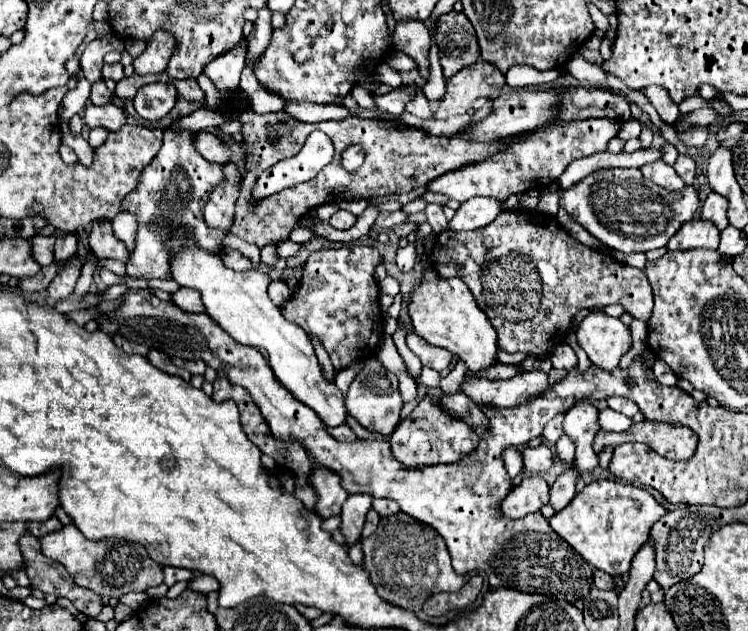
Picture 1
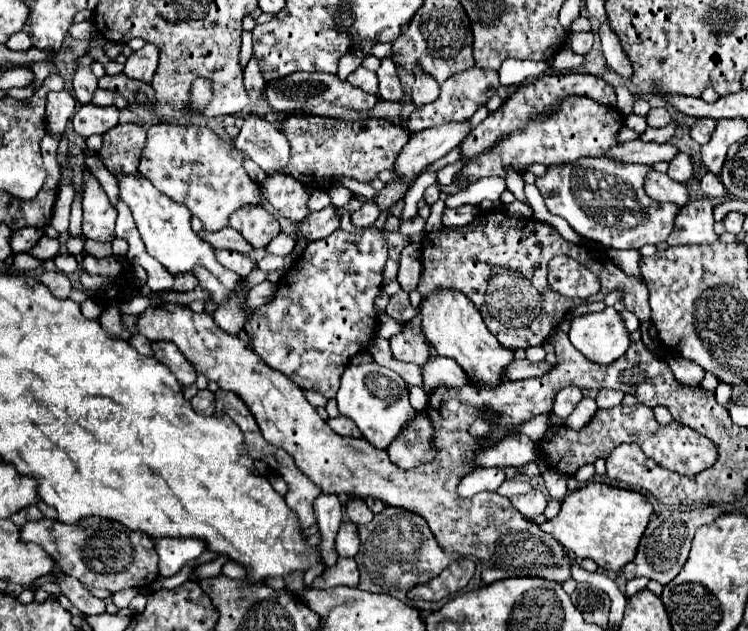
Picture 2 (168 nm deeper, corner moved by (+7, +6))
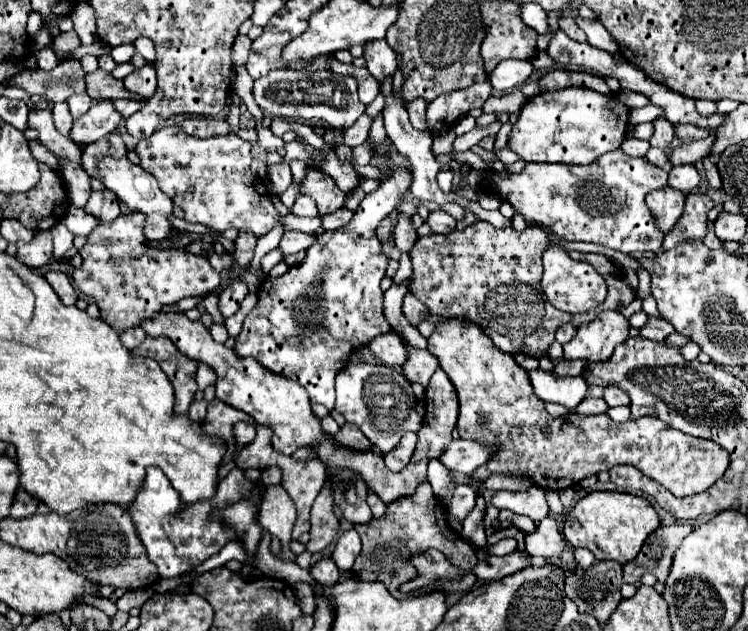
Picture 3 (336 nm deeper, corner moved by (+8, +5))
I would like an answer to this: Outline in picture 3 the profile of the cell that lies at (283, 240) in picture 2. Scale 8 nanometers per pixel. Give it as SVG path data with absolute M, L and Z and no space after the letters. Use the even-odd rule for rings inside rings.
M274 249L274 251L270 251L268 255L264 255L264 259L262 259L262 271L268 275L270 273L270 269L276 265L276 263L280 263L282 261L282 253L278 251L278 249Z

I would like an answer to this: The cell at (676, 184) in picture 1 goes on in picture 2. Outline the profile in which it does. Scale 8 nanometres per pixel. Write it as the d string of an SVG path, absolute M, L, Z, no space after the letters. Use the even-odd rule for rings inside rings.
M653 168L645 176L645 192L653 200L659 200L659 202L677 202L681 206L685 206L689 202L685 184L673 182L673 178L669 178L667 174L657 172Z

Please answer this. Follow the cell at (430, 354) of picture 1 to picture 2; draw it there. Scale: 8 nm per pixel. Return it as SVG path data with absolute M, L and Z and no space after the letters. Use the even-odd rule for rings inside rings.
M418 313L401 334L393 336L389 340L391 352L401 362L413 362L413 364L425 364L431 358L431 348L421 336L421 315Z

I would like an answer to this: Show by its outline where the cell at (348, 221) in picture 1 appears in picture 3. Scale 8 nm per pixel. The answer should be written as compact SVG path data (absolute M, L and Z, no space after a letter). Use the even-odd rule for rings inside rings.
M286 231L282 235L282 241L278 245L278 249L282 251L284 257L288 255L294 255L298 251L304 251L308 249L312 243L314 243L316 235L310 235L310 233L300 233L300 231Z

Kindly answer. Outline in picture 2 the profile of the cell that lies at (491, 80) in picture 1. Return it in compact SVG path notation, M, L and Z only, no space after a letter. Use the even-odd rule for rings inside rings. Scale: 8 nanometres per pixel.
M473 66L473 70L465 70L461 74L455 74L449 78L449 82L441 84L441 94L435 102L427 106L419 106L411 112L407 124L411 132L421 132L425 128L433 128L437 124L449 124L449 122L463 122L473 116L479 104L485 104L499 88L499 74L495 70L481 70Z

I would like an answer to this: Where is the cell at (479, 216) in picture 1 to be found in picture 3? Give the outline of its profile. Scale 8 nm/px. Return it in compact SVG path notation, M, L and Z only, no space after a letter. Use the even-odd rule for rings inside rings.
M438 209L438 211L432 211L426 219L426 223L430 225L432 233L438 233L438 235L448 235L456 229L456 219L452 215L448 215L446 211Z

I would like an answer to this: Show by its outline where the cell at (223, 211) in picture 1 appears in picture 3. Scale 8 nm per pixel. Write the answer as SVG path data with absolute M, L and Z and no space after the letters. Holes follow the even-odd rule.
M174 125L162 127L148 139L142 139L136 145L136 153L140 155L140 165L156 177L160 189L182 207L186 221L210 225L216 231L236 227L260 237L278 223L280 213L274 209L264 181L250 169L250 147L248 141L234 133L198 139Z

